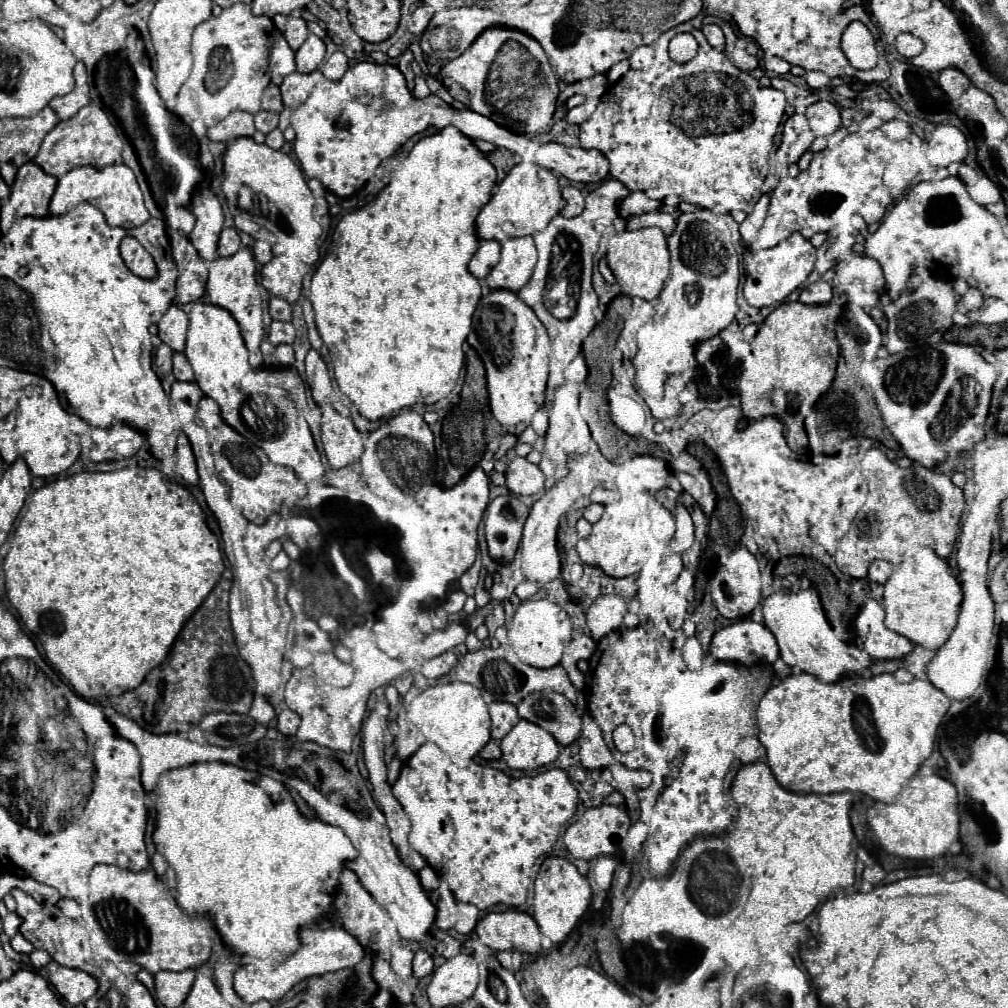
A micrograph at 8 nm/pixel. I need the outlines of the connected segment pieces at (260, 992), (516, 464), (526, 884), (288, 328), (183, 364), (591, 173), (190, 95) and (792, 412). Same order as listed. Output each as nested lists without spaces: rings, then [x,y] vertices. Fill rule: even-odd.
[[[329,925],[325,929],[321,929],[321,927],[303,927],[301,933],[299,933],[299,939],[301,939],[299,951],[285,957],[281,963],[277,963],[271,969],[259,969],[255,965],[241,965],[233,973],[235,991],[247,1003],[255,1003],[259,999],[275,1001],[275,999],[283,997],[289,989],[293,989],[297,983],[301,983],[301,981],[305,981],[313,975],[325,975],[329,971],[351,969],[365,955],[363,945],[359,945],[359,941],[355,941],[355,937],[351,937],[351,933],[347,933],[341,925]]]
[[[515,457],[507,469],[507,487],[513,495],[537,495],[545,487],[545,475],[537,465]]]
[[[435,743],[421,745],[411,757],[405,759],[401,775],[393,785],[393,793],[413,825],[409,845],[425,857],[441,879],[441,897],[447,901],[453,899],[471,903],[481,911],[497,903],[521,907],[527,901],[529,887],[534,886],[539,871],[539,857],[553,851],[559,829],[569,823],[579,805],[577,791],[569,783],[563,769],[547,769],[535,777],[515,779],[475,761],[469,761],[463,767],[455,765]]]
[[[273,321],[271,329],[269,329],[269,341],[273,345],[281,345],[281,343],[293,343],[295,341],[295,329],[291,323],[281,323],[281,321]]]
[[[173,353],[173,375],[177,381],[193,381],[193,369],[183,353]]]
[[[547,143],[537,151],[535,161],[545,169],[555,171],[557,175],[581,183],[597,183],[609,175],[609,161],[597,149]]]
[[[247,3],[231,5],[223,9],[219,17],[211,17],[209,21],[201,23],[193,31],[191,53],[195,63],[179,93],[179,111],[183,111],[183,115],[201,119],[207,127],[215,125],[237,109],[247,113],[261,111],[263,91],[271,81],[265,67],[269,33],[273,33],[273,21],[265,15],[253,15]],[[227,71],[231,71],[231,77],[223,87],[223,77],[227,77]]]
[[[781,303],[759,327],[751,343],[753,361],[743,365],[743,373],[739,377],[743,413],[749,419],[759,419],[767,415],[779,417],[787,427],[787,441],[793,449],[807,447],[805,415],[817,401],[817,395],[827,391],[835,379],[839,361],[839,343],[835,339],[835,315],[837,307],[831,303]],[[775,389],[787,393],[787,405],[783,409],[777,409],[771,399]]]

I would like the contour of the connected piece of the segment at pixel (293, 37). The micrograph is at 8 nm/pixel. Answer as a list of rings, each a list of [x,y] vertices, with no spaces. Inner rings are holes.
[[[289,15],[287,19],[287,29],[285,29],[285,39],[289,43],[289,47],[295,51],[303,45],[303,41],[309,37],[309,29],[307,29],[307,21],[303,17],[293,17]]]

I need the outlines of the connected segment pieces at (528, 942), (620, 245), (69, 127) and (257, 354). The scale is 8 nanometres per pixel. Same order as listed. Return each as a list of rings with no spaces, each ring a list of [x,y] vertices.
[[[521,911],[487,913],[477,925],[477,937],[493,951],[517,949],[521,953],[541,951],[541,933],[533,917]]]
[[[645,227],[645,229],[625,229],[609,239],[607,263],[613,269],[619,285],[631,297],[641,297],[653,301],[663,291],[669,273],[671,273],[671,255],[667,247],[667,239],[659,227]]]
[[[89,103],[75,117],[67,121],[57,121],[57,125],[47,133],[35,157],[35,163],[45,173],[53,177],[61,177],[79,165],[93,165],[99,169],[113,165],[121,159],[121,147],[123,147],[123,139],[117,135],[115,129],[111,129],[111,121],[107,113],[103,113],[97,105]]]
[[[239,249],[231,257],[217,257],[215,261],[207,261],[209,269],[209,279],[207,279],[207,297],[209,303],[227,309],[233,313],[235,321],[239,323],[239,329],[243,333],[245,345],[249,349],[249,363],[255,369],[261,369],[263,365],[263,353],[259,349],[263,337],[265,337],[265,325],[263,325],[263,299],[259,295],[259,285],[257,285],[257,267],[255,259],[249,249]]]

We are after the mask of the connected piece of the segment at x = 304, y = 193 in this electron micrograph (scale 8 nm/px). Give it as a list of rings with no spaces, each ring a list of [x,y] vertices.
[[[239,137],[227,143],[223,165],[223,193],[227,197],[229,213],[243,215],[277,235],[287,257],[305,265],[315,265],[319,261],[317,241],[321,237],[321,225],[313,217],[315,197],[307,187],[299,165],[283,151],[275,151],[265,143],[255,143],[251,137]]]

